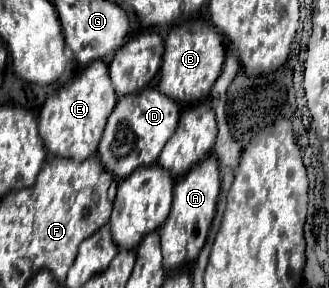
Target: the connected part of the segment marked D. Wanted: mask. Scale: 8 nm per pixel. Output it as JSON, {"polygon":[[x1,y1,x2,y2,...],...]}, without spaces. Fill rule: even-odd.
{"polygon":[[144,89,134,95,122,95,118,97,118,105,114,107,112,115,108,117,108,125,104,129,98,157,102,165,118,179,126,179,134,169,142,165,154,165,166,145,166,141,172,137,174,129,178,127,180,107,174,99,166,97,158,89]]}

